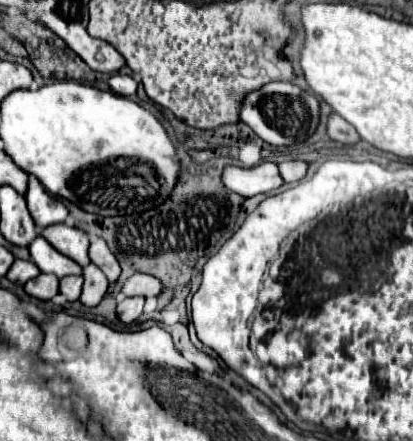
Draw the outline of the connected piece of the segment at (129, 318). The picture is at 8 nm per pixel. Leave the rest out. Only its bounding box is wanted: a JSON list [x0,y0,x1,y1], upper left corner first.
[117,297,143,323]

